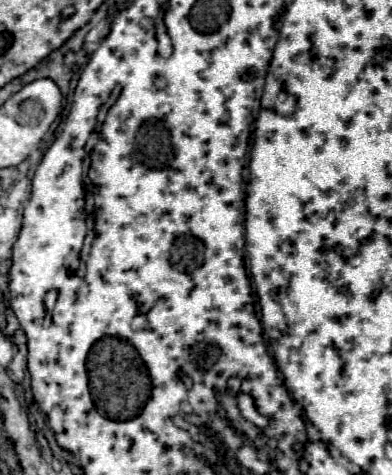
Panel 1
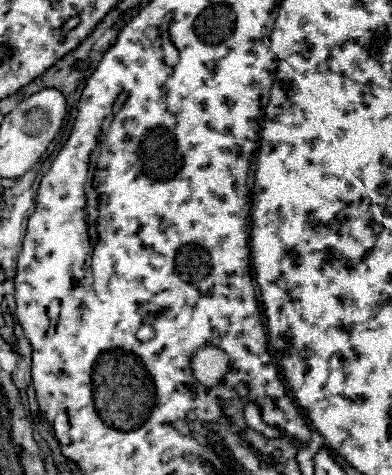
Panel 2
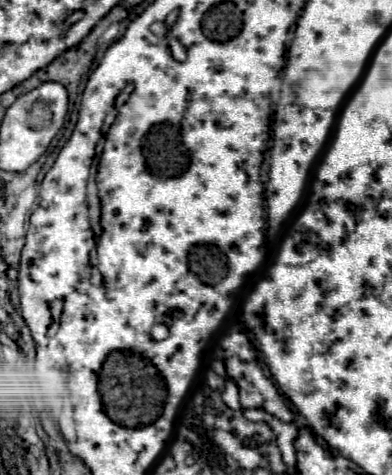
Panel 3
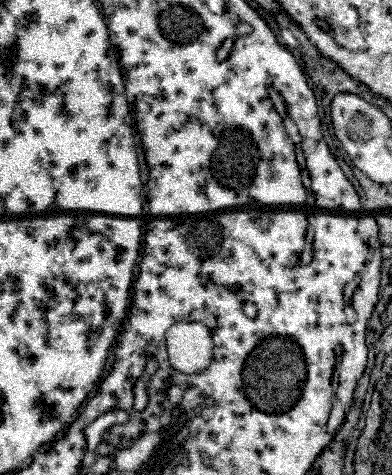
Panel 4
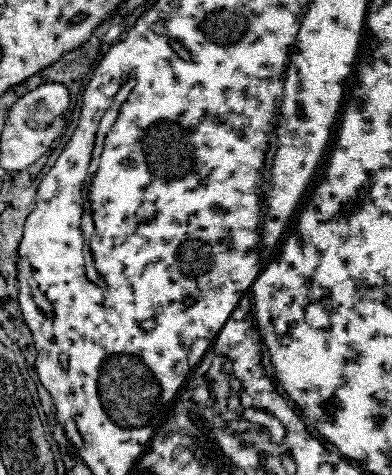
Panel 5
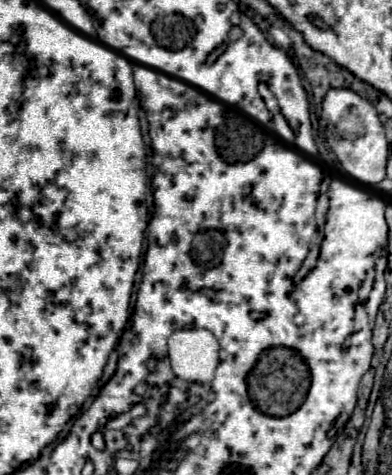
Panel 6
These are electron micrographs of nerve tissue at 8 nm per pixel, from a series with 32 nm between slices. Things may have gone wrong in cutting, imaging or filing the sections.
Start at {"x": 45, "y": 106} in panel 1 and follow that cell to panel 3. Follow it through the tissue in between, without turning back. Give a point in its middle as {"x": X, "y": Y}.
{"x": 32, "y": 122}

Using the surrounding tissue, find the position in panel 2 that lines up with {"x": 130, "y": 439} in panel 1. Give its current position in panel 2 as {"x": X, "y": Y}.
{"x": 135, "y": 449}

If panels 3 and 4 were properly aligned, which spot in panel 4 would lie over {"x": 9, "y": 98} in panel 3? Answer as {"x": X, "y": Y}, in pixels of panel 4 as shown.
{"x": 388, "y": 110}

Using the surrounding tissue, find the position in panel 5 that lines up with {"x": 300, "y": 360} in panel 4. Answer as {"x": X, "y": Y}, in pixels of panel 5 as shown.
{"x": 102, "y": 374}

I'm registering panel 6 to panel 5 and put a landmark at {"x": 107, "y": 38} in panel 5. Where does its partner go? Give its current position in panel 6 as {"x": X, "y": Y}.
{"x": 287, "y": 42}

